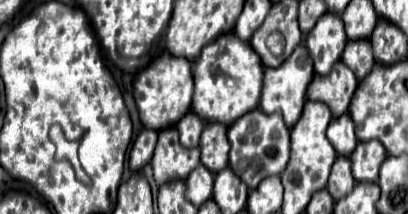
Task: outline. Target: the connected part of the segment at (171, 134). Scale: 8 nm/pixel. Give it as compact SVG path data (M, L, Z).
M177 127L163 129L153 155L153 175L157 185L173 179L187 179L187 175L201 163L199 147L183 147L177 137Z

